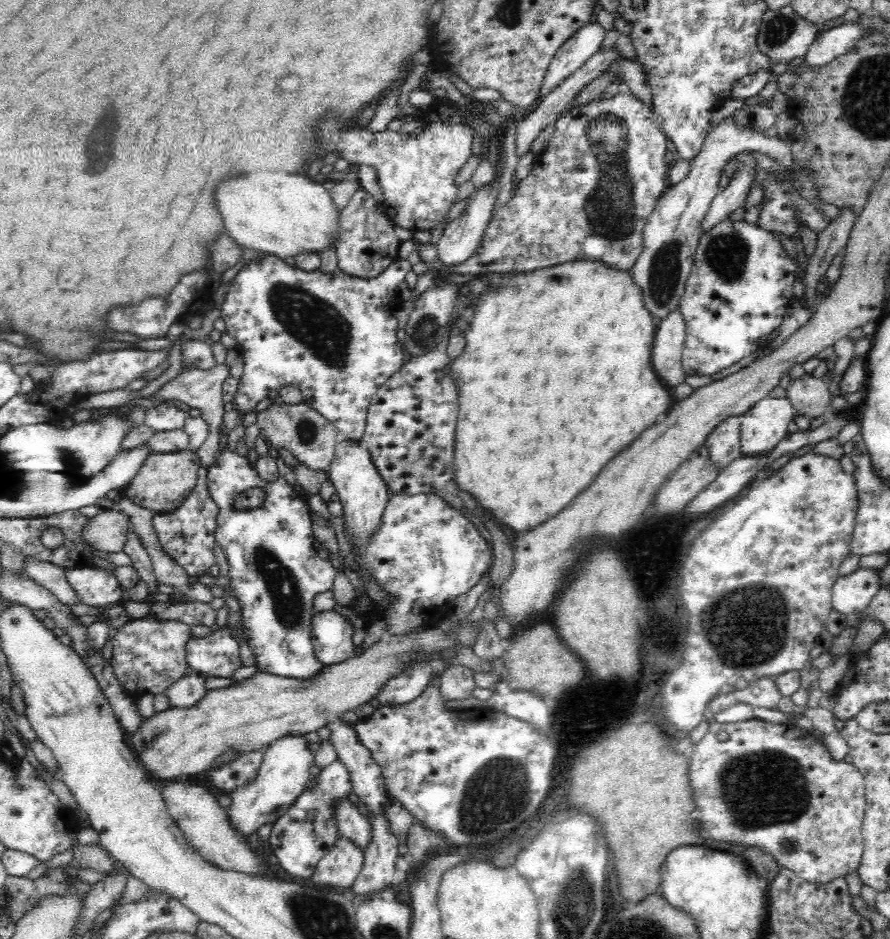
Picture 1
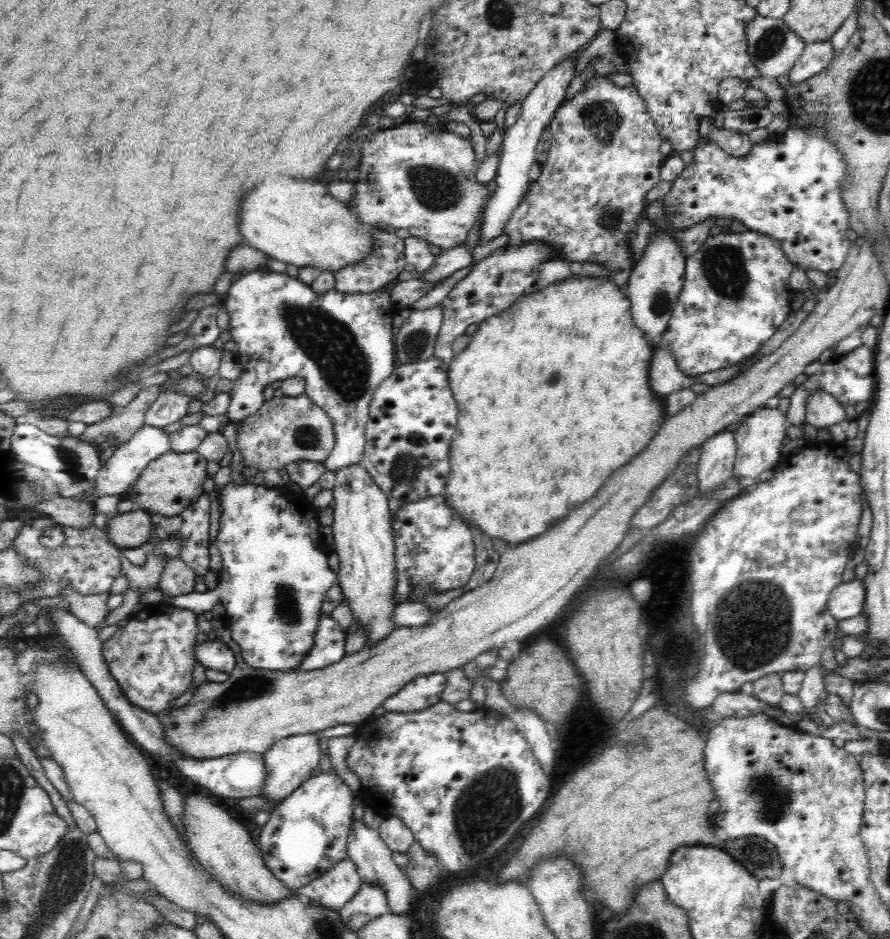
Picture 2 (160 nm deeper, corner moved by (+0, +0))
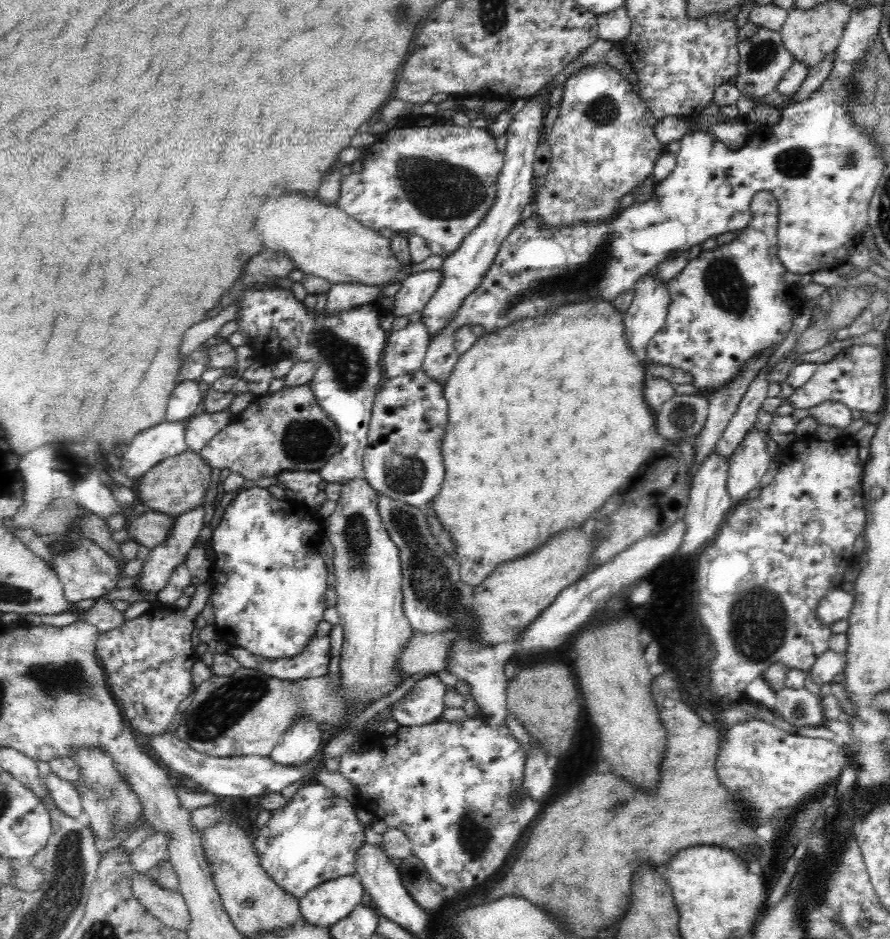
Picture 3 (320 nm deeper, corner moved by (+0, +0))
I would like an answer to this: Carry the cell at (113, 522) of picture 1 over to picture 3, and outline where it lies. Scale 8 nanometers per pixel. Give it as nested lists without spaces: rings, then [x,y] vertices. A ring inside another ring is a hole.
[[[146,510],[137,520],[128,519],[126,527],[128,538],[140,542],[152,550],[164,544],[173,529],[175,517],[160,512]]]

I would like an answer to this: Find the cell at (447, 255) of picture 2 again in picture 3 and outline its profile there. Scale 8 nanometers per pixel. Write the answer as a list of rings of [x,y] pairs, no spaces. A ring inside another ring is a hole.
[[[440,269],[414,273],[405,278],[400,290],[392,298],[390,313],[394,318],[421,312],[442,281]]]

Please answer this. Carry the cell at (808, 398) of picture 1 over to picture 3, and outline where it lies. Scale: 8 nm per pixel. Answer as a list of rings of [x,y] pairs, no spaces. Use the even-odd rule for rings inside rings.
[[[828,401],[809,409],[793,408],[790,416],[797,423],[802,418],[806,418],[806,416],[814,416],[818,425],[826,424],[845,430],[853,421],[850,411],[845,404]]]

